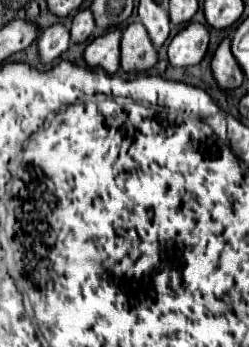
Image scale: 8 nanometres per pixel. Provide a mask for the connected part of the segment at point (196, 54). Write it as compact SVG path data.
M188 23L182 27L168 45L168 59L174 67L190 67L202 61L210 41L210 31L202 23Z

